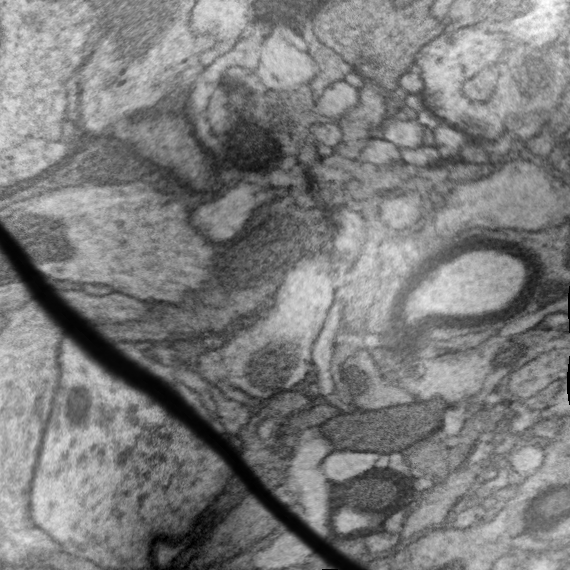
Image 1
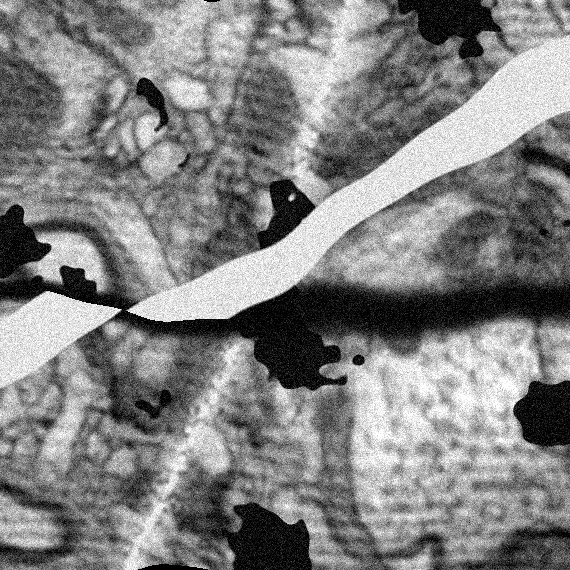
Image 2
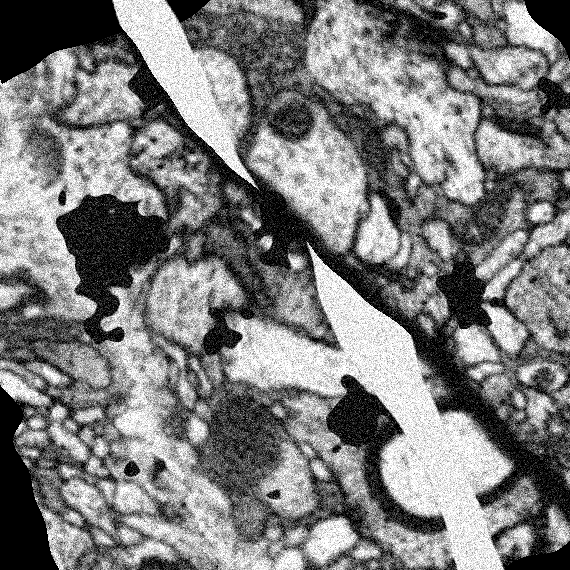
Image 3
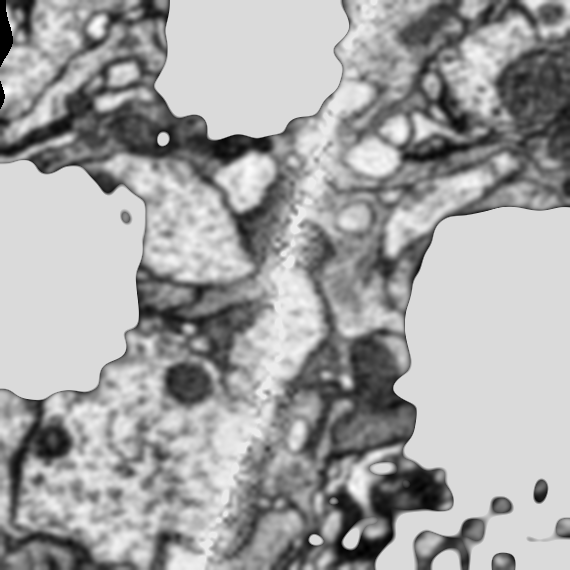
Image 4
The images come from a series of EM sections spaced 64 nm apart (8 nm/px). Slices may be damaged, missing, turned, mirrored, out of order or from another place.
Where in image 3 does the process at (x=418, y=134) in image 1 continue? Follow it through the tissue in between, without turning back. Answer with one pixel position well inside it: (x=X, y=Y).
(x=473, y=345)

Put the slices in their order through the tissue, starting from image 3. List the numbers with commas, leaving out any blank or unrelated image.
3, 2, 4, 1

